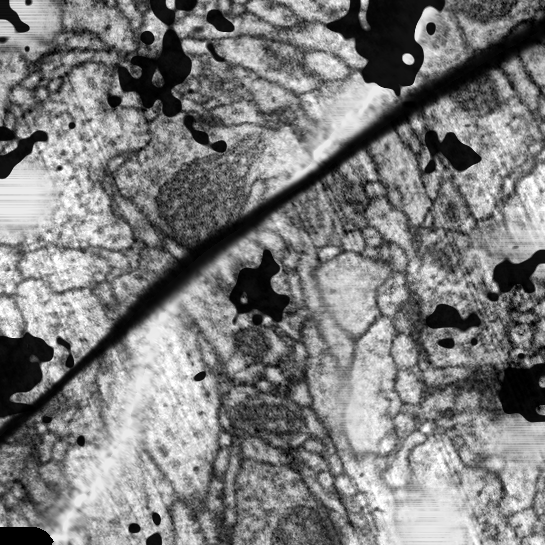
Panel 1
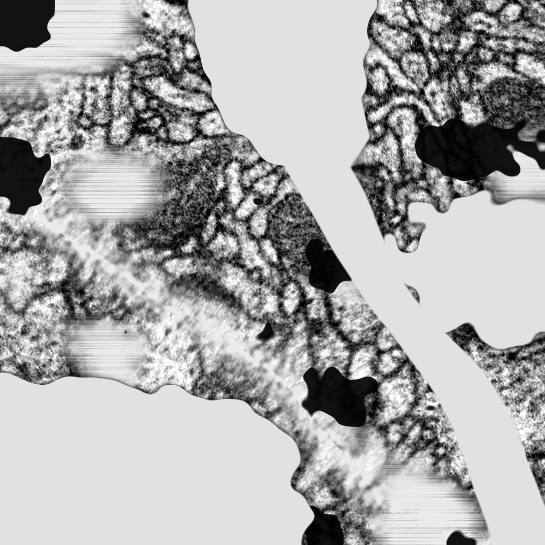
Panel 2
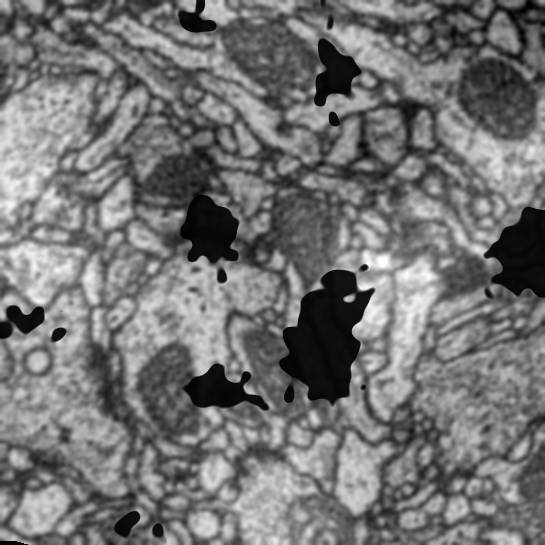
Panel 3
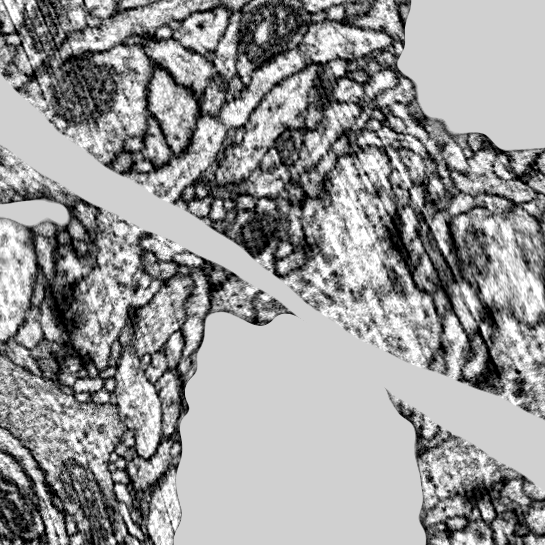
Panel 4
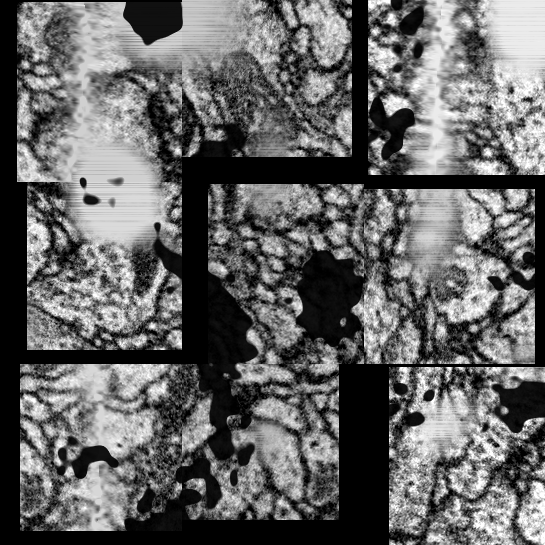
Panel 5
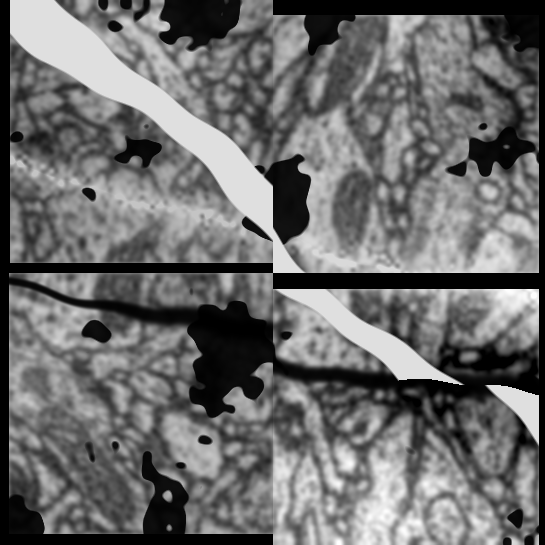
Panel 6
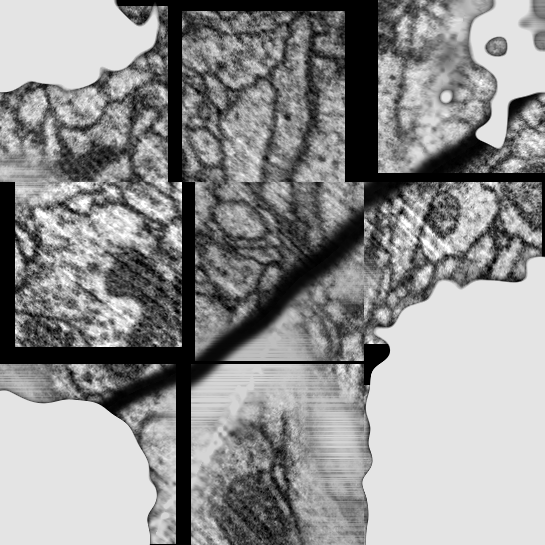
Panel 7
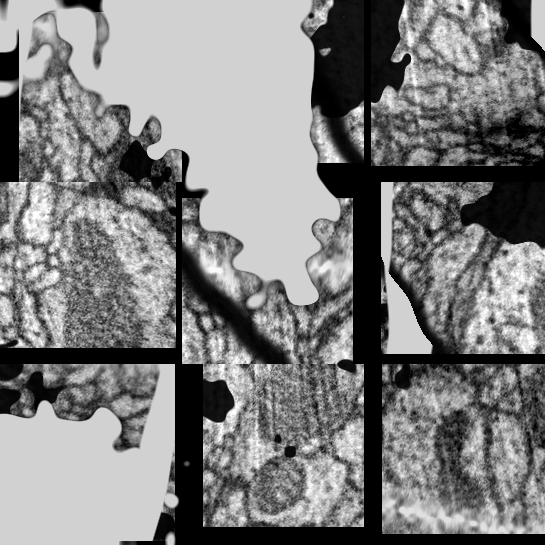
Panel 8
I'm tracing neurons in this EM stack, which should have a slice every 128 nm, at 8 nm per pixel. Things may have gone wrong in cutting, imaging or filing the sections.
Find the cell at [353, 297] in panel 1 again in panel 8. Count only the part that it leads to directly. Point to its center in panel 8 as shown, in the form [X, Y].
[509, 461]

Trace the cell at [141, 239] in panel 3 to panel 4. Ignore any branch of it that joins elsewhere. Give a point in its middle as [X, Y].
[417, 197]

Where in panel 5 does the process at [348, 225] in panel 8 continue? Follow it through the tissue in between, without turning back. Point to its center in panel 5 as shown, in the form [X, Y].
[528, 326]

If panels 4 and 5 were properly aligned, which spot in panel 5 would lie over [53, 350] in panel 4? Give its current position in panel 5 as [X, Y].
[68, 294]

